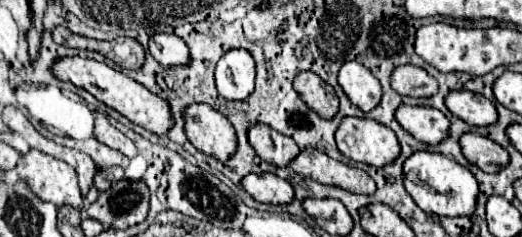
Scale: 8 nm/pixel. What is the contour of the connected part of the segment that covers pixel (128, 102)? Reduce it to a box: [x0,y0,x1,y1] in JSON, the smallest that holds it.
[51,56,173,136]

